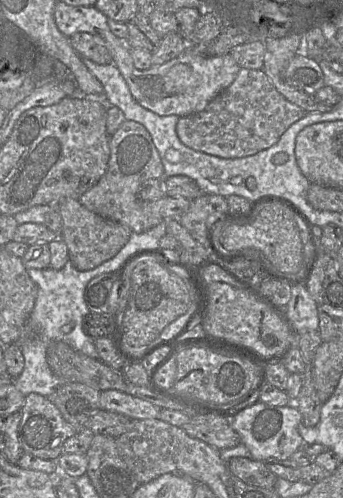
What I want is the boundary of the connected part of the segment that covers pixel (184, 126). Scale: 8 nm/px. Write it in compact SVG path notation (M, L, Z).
M240 68L235 80L204 110L180 117L176 133L187 147L221 158L254 155L278 142L282 134L306 111L281 95L263 69Z

